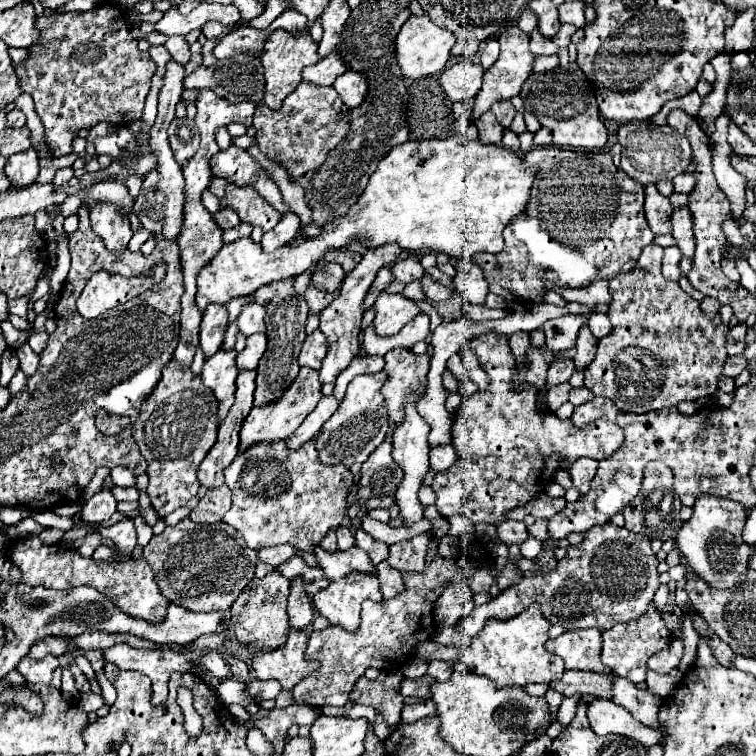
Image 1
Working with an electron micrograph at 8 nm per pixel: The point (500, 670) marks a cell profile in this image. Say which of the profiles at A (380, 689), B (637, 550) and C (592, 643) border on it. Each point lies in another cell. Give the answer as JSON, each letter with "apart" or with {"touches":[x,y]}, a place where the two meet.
{"A":"apart","B":{"touches":[513,616]},"C":{"touches":[554,653]}}

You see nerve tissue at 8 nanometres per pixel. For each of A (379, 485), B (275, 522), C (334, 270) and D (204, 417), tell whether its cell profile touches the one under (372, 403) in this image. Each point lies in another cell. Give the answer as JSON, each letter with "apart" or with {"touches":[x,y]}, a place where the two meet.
{"A":{"touches":[372,451]},"B":{"touches":[323,462]},"C":"apart","D":"apart"}

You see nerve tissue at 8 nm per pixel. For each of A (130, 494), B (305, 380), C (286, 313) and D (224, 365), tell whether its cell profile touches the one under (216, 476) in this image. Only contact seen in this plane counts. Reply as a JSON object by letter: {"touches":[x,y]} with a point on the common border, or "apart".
{"A":"apart","B":{"touches":[241,428]},"C":{"touches":[254,387]},"D":{"touches":[234,398]}}

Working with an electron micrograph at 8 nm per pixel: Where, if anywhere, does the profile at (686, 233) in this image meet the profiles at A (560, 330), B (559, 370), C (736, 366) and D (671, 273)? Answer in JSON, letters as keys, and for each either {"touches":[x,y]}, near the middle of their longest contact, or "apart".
{"A":"apart","B":"apart","C":"apart","D":{"touches":[679,249]}}

